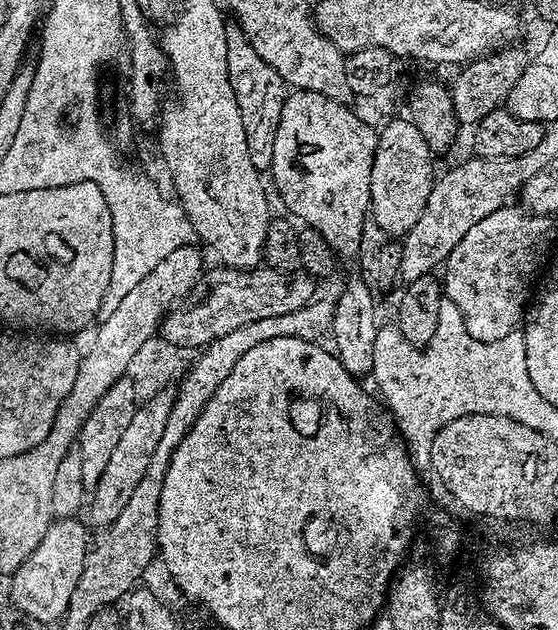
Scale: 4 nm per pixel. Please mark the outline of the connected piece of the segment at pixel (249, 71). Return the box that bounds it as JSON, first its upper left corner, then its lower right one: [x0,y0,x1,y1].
[226,24,287,172]

